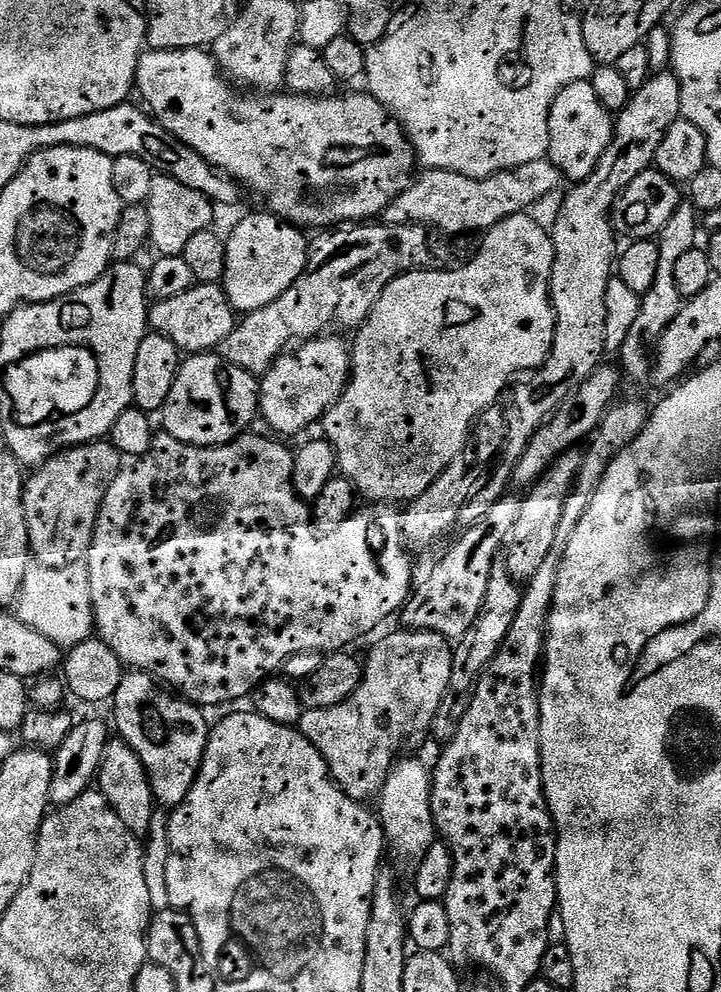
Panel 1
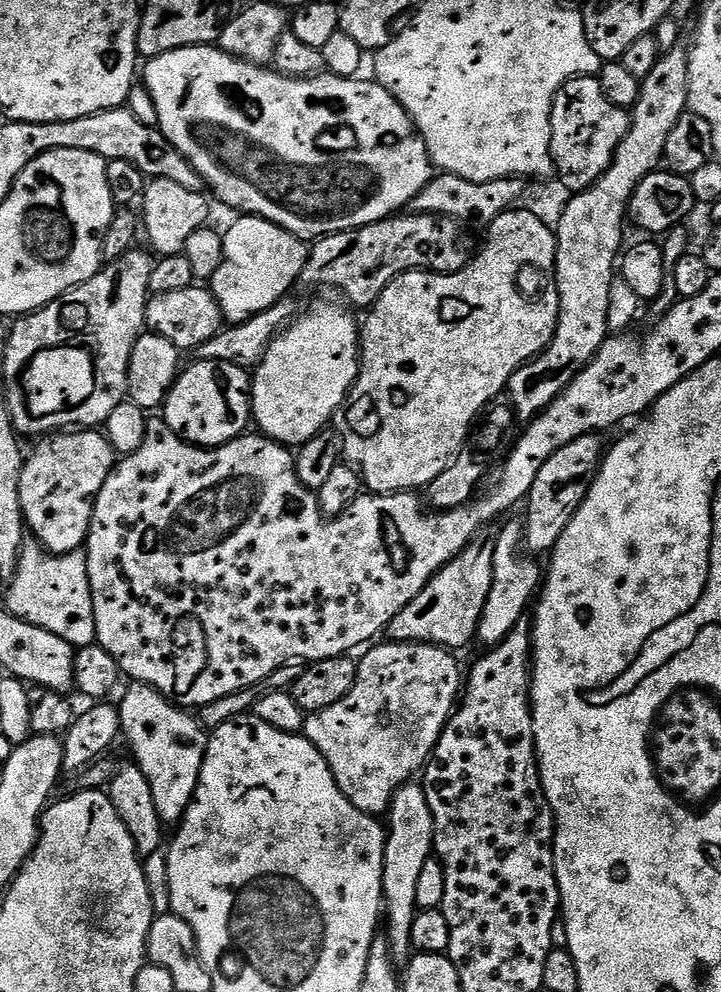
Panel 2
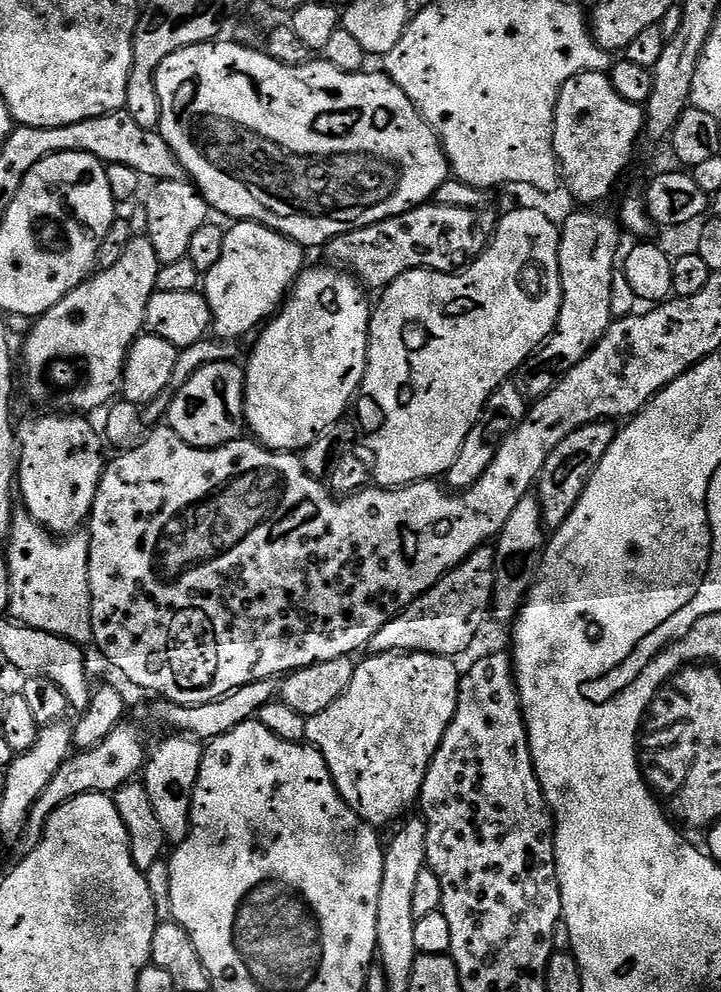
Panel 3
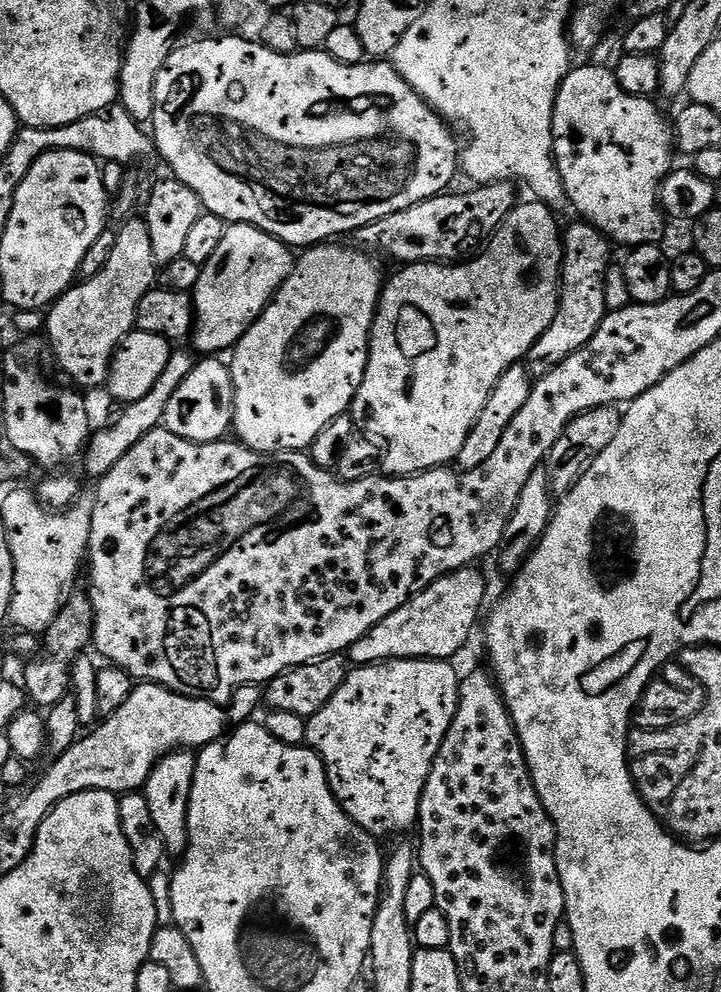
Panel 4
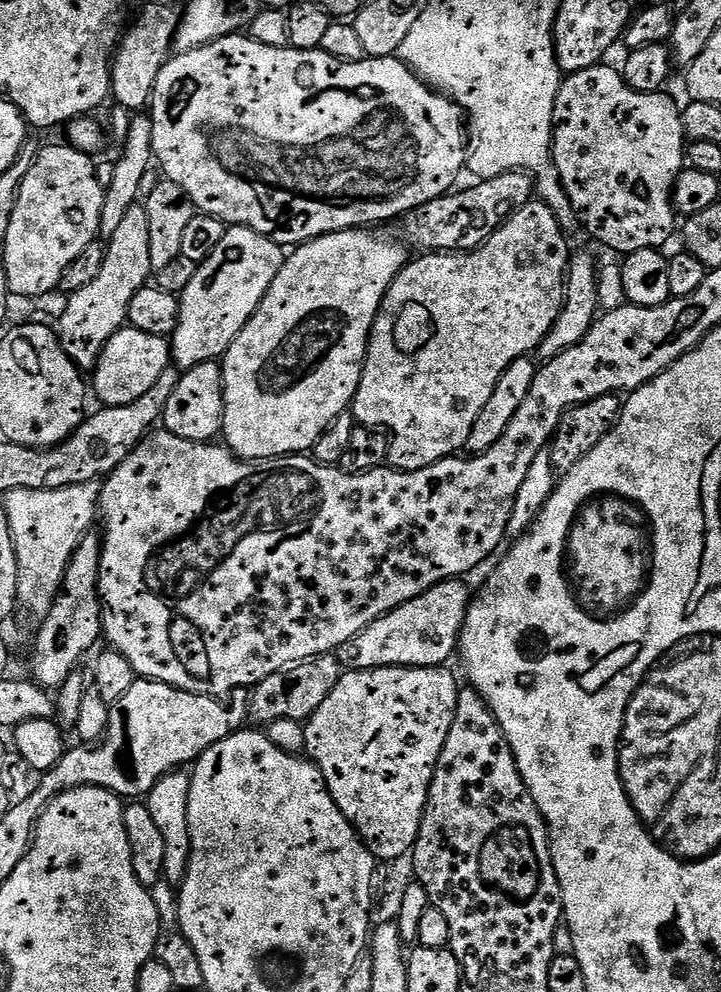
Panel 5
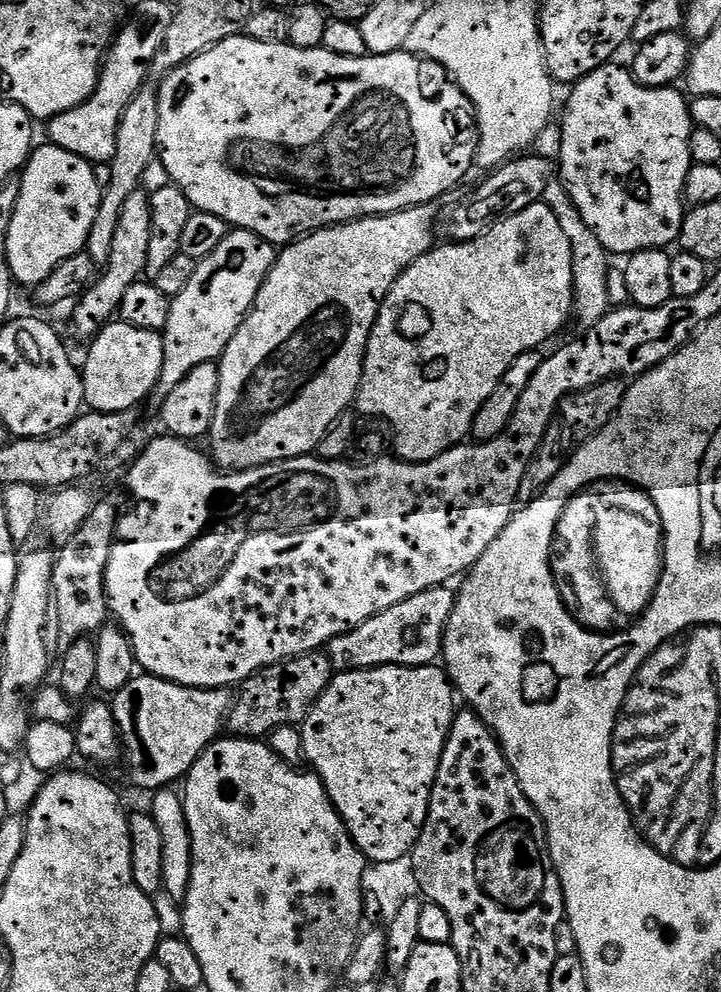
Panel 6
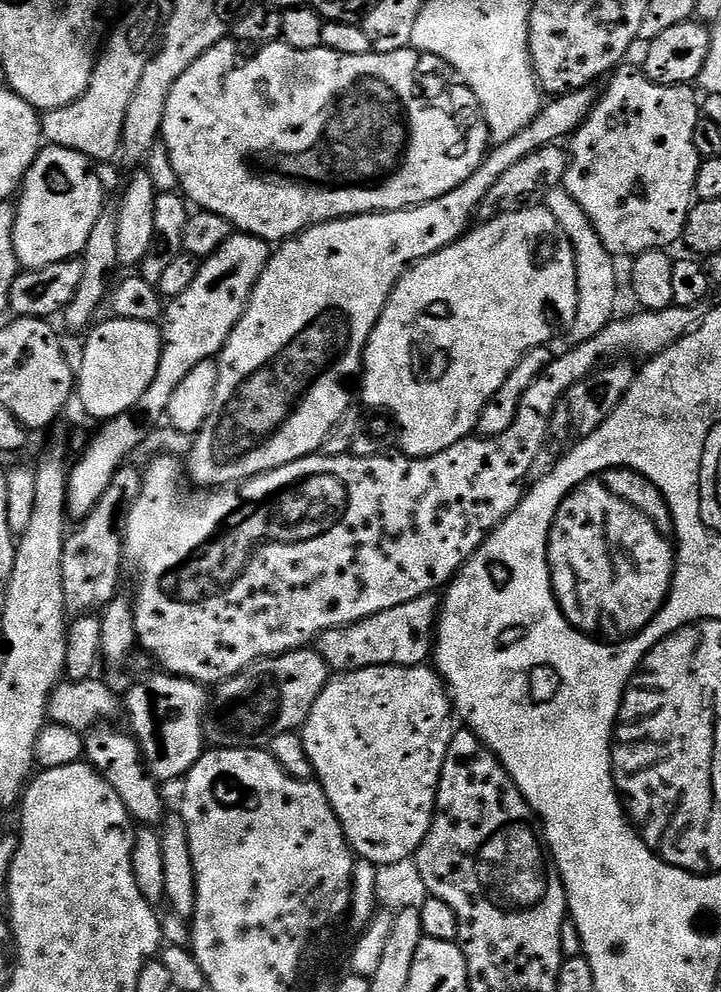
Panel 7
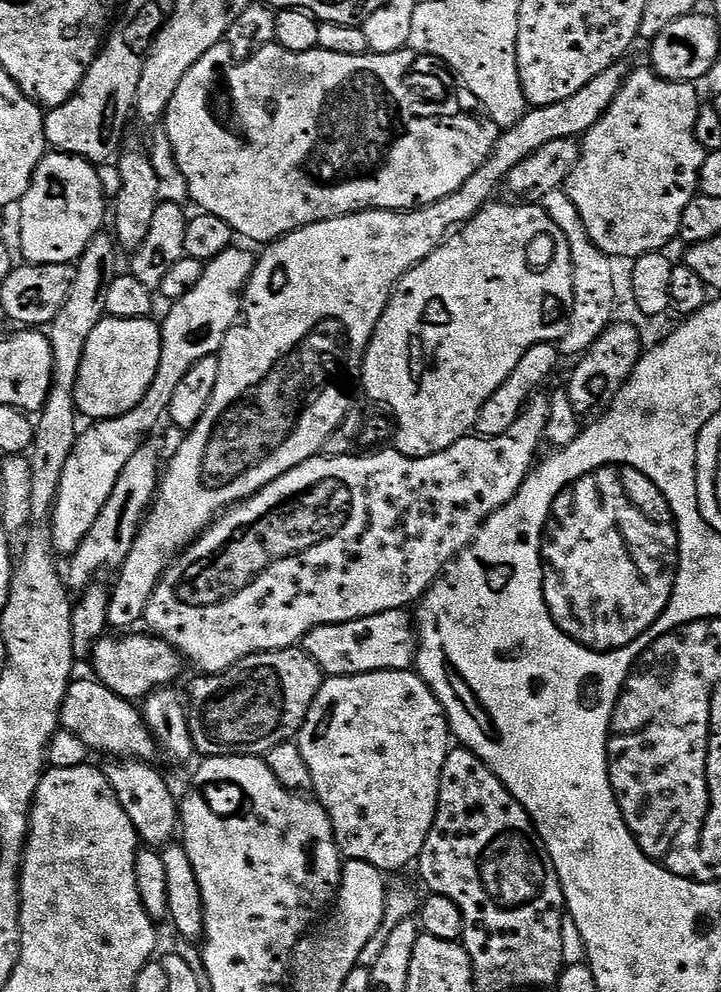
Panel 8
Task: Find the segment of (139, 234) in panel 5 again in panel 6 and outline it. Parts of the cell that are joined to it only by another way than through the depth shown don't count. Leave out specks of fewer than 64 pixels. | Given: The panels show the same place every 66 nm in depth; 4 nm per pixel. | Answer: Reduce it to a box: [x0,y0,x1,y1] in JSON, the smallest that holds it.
[72,190,152,342]

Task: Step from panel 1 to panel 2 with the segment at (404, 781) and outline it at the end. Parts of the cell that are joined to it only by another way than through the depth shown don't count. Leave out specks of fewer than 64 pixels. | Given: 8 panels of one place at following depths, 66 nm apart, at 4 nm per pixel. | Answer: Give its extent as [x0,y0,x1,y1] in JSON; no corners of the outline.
[382,782,434,965]

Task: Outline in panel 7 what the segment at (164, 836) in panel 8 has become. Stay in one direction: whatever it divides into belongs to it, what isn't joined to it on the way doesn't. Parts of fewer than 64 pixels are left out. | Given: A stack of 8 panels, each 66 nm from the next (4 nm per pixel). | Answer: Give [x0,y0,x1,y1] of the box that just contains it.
[84,726,166,825]

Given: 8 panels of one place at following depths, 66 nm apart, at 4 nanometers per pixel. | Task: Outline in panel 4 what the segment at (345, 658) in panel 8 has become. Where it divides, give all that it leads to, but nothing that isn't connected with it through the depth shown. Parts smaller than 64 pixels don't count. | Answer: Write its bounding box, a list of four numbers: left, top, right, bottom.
[346,567,484,665]

